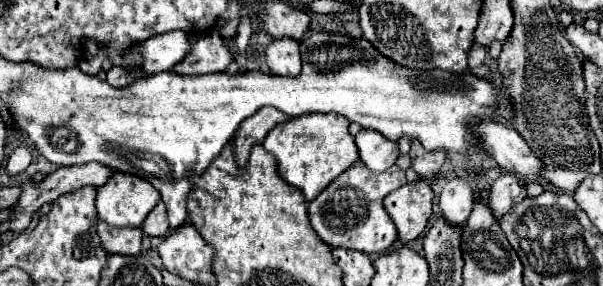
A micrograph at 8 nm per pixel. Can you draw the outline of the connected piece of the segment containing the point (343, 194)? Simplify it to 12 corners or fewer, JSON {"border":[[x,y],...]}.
{"border":[[356,163],[310,205],[330,247],[384,253],[398,239],[384,197],[406,185],[394,165]]}

